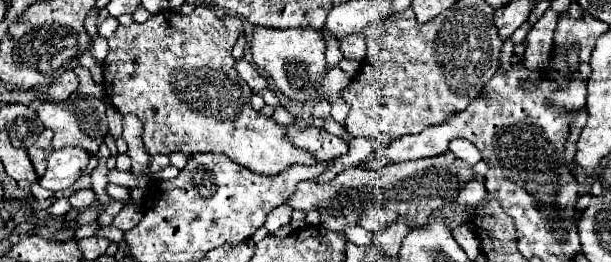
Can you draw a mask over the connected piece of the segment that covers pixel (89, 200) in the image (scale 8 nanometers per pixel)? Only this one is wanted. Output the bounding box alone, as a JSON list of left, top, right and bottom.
[69,188,95,210]

